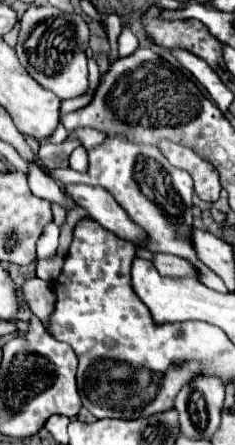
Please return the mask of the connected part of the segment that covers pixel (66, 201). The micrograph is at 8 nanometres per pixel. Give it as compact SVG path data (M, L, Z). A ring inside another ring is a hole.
M30 163L30 173L28 173L28 181L30 181L30 189L34 195L38 195L40 199L46 199L50 203L58 203L60 207L64 207L66 211L74 209L76 203L72 203L70 197L66 197L66 193L56 185L56 181L48 179L46 173L38 167Z

